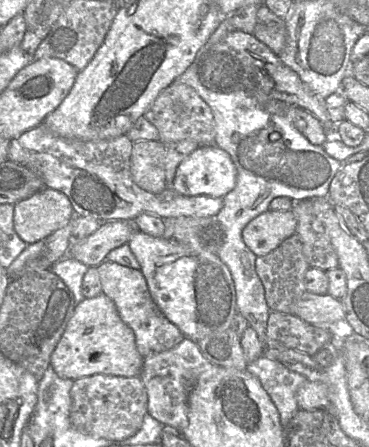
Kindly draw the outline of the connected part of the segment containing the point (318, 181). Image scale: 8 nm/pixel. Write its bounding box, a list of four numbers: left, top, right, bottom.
[175,19,345,352]

